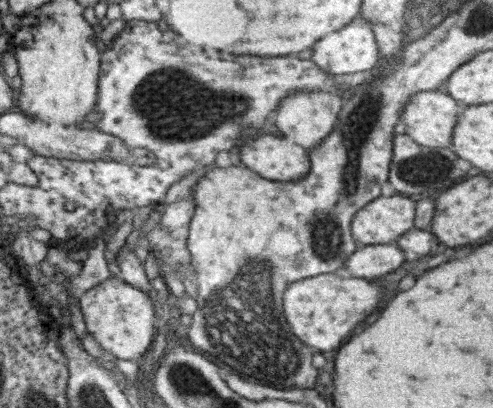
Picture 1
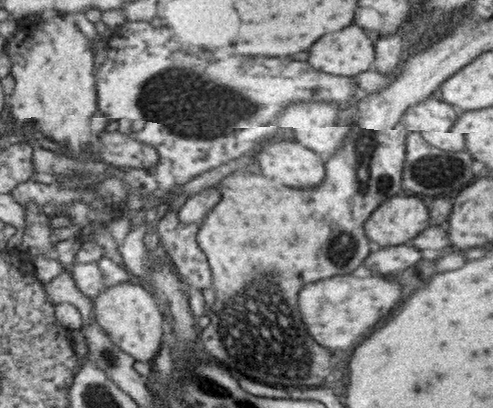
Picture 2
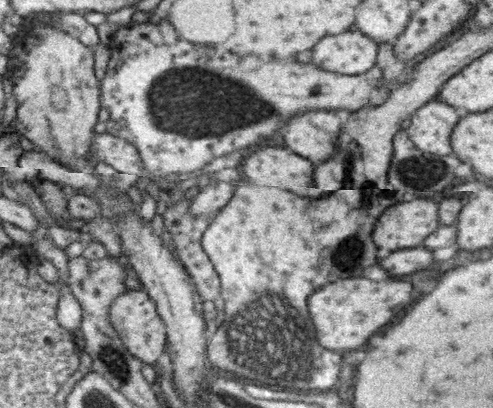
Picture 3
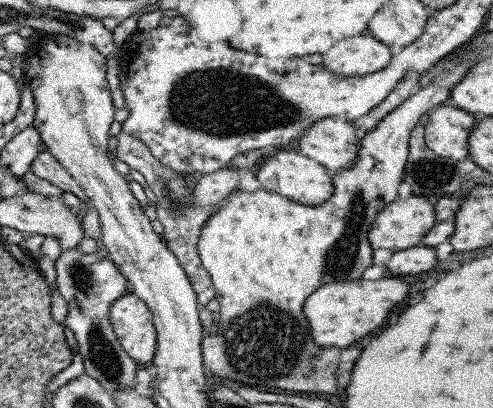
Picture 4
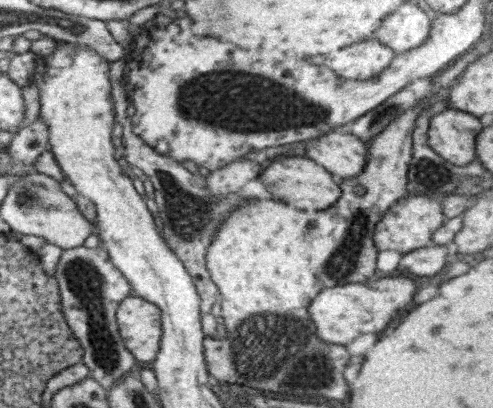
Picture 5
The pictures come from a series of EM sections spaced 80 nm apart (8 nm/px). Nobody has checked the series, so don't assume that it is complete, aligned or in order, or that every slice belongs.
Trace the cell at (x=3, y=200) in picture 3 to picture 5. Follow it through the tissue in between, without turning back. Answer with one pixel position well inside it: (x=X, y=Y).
(x=30, y=209)

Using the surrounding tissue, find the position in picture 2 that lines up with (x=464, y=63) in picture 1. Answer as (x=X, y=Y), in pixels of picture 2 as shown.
(x=455, y=64)

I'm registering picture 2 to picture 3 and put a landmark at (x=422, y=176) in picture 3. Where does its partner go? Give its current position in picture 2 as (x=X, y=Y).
(x=441, y=176)

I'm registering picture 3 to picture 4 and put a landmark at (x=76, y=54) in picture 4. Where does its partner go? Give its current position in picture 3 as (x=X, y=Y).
(x=66, y=53)

